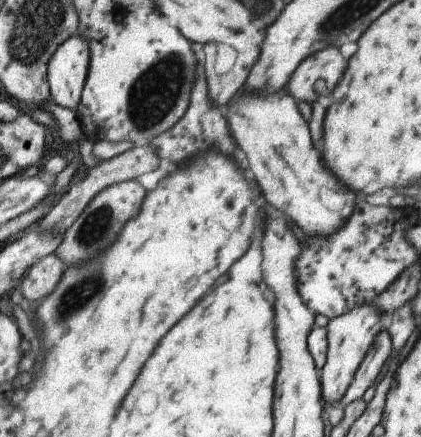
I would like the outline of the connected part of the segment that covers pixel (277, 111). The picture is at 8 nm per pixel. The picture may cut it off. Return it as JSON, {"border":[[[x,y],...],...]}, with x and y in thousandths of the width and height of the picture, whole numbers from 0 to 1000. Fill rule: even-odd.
{"border":[[[610,213],[610,217],[568,222],[563,231],[542,240],[549,245],[544,263],[549,300],[563,318],[563,332],[582,346],[582,355],[591,355],[591,382],[610,400],[610,419],[620,419],[620,428],[629,432],[625,442],[634,460],[677,492],[686,492],[717,524],[724,542],[784,545],[803,535],[838,492],[848,455],[843,442],[819,419],[810,419],[810,410],[800,410],[800,400],[781,391],[777,378],[767,373],[772,368],[767,350],[753,346],[753,336],[743,332],[734,286],[705,245],[705,231],[696,236],[696,222],[682,213],[639,217],[639,222],[615,222]]]}

